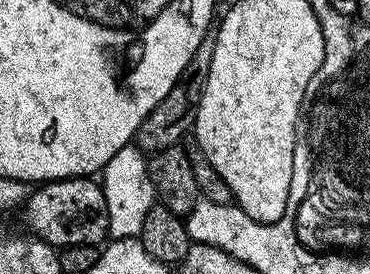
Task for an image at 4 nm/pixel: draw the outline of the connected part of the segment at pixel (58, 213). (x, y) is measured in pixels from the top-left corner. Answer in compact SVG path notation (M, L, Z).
M90 177L60 178L58 182L42 183L32 189L25 203L26 210L30 233L50 246L98 247L108 241L109 208L105 204L102 185Z

